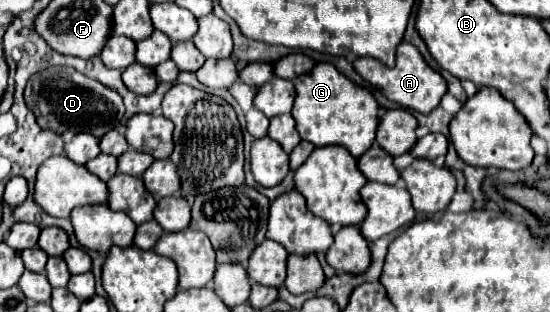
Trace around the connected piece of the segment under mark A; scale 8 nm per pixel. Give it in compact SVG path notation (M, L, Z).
M400 42L398 44L396 66L394 68L388 68L388 66L380 64L378 60L372 60L372 58L356 58L354 60L354 70L364 80L368 80L372 86L378 86L388 100L400 104L402 108L418 110L422 114L432 112L432 108L436 108L440 104L442 96L446 94L446 82L444 82L444 78L436 70L432 70L424 62L424 58L420 56L420 52L412 44L408 44L408 42Z

